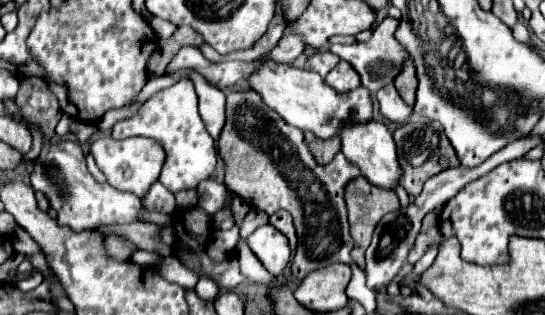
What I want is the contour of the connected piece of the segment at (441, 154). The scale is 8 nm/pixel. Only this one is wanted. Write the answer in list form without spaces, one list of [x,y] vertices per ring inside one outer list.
[[[409,122],[401,128],[397,128],[393,132],[393,140],[397,144],[397,154],[399,154],[399,164],[403,168],[403,178],[401,178],[401,186],[417,196],[425,184],[427,178],[439,174],[441,170],[447,170],[451,166],[459,166],[459,160],[457,160],[457,154],[449,142],[449,138],[445,136],[443,128],[437,124],[437,122],[427,122],[427,124],[421,124],[421,122]]]

